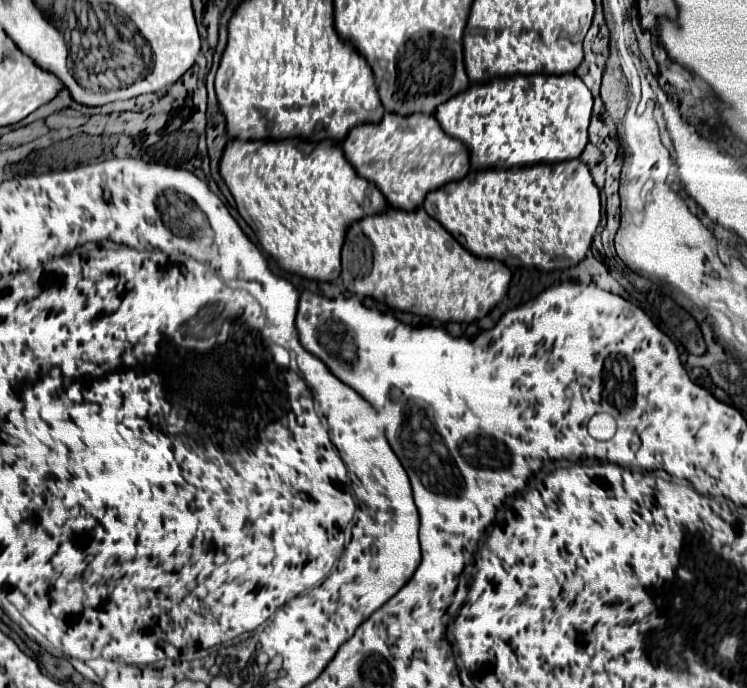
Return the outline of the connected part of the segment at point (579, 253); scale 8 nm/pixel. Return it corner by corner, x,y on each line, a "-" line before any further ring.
581,160
533,164
509,170
473,170
463,180
449,182
427,194
423,208
477,258
491,258
509,266
527,264
537,266
539,270
561,270
579,264
589,252
601,220
599,190
593,184
589,168

